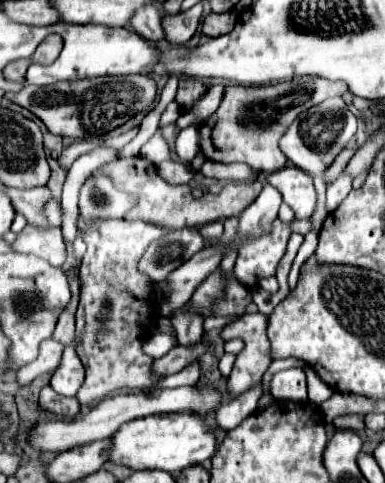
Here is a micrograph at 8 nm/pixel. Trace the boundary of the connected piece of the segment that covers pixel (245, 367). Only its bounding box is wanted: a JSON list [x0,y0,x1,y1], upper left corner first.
[222,312,272,396]

